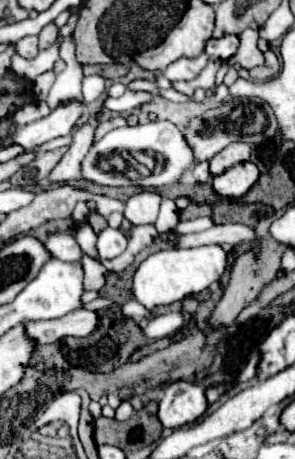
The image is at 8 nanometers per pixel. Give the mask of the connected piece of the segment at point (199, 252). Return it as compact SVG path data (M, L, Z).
M220 245L194 247L194 249L164 249L152 253L148 259L140 263L140 267L132 277L132 293L148 309L172 305L176 301L182 301L184 297L208 289L214 281L222 277L224 269L226 269L226 253Z

